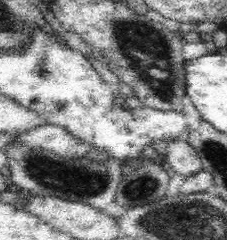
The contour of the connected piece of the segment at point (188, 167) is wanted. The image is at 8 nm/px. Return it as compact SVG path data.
M185 137L169 142L165 157L174 172L182 174L182 176L187 177L203 169L200 155Z

